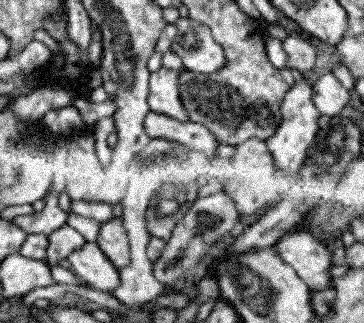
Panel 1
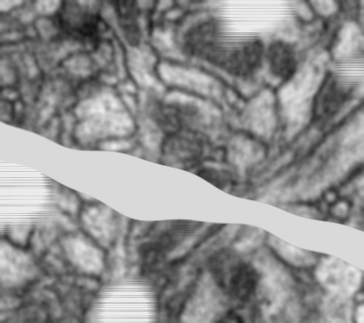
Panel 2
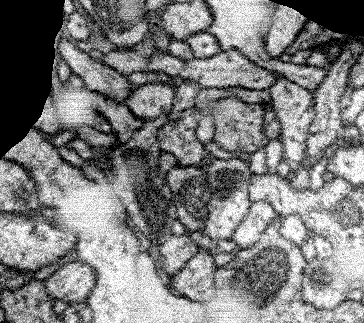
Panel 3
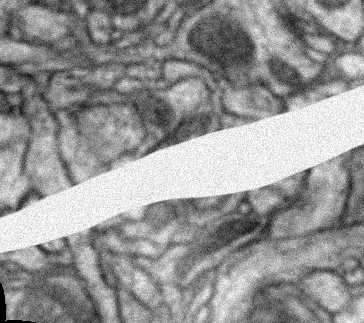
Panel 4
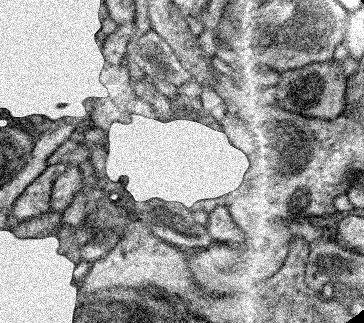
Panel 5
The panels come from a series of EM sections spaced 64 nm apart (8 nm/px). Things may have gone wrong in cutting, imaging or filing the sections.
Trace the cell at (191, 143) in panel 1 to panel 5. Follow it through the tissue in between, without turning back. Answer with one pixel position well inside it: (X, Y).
(235, 127)

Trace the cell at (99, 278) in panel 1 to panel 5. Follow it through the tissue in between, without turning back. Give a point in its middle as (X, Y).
(68, 184)

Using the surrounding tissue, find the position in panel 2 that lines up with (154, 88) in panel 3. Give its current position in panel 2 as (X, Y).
(79, 258)

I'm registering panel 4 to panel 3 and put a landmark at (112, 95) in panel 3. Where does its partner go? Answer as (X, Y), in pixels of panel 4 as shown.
(139, 316)

